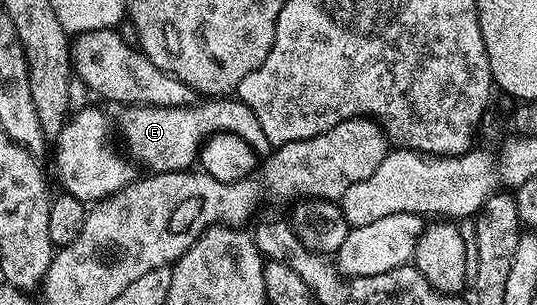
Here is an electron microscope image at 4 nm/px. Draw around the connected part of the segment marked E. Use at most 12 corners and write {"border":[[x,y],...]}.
{"border":[[235,96],[126,106],[118,134],[152,174],[187,171],[216,134],[274,149]]}

